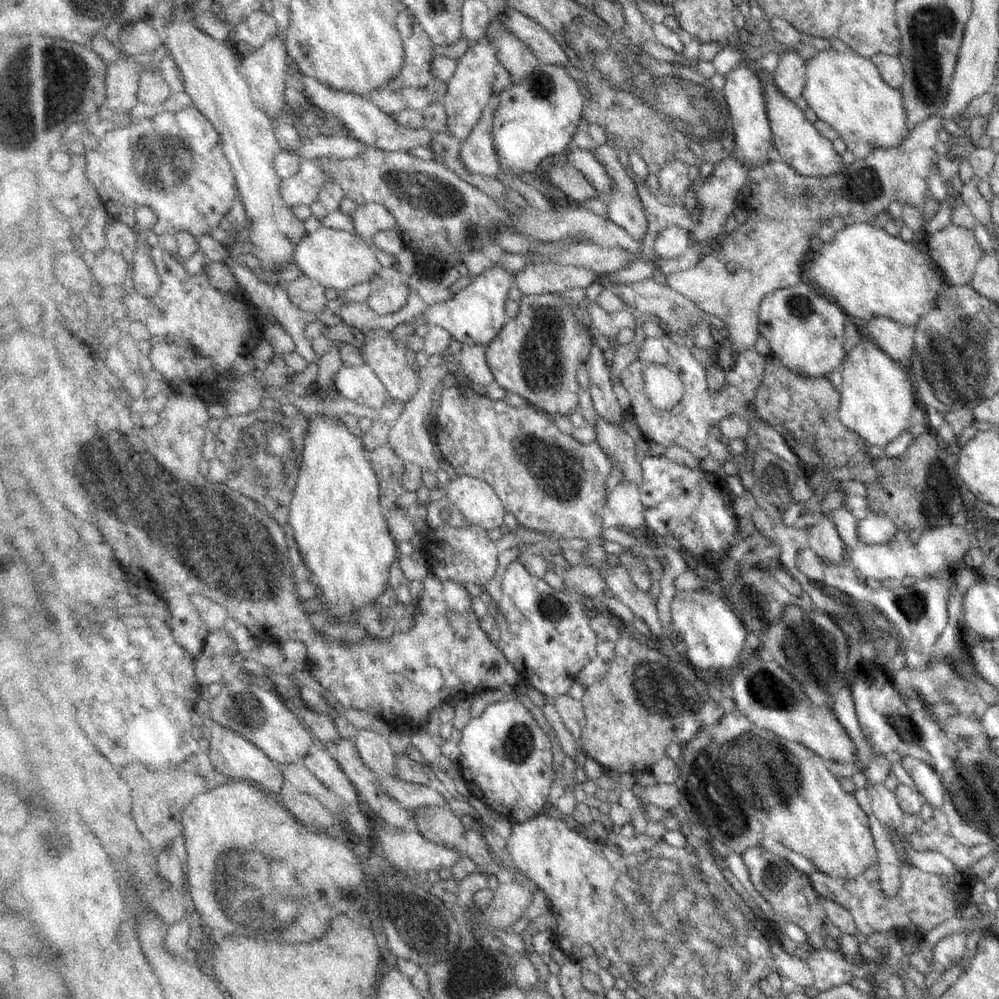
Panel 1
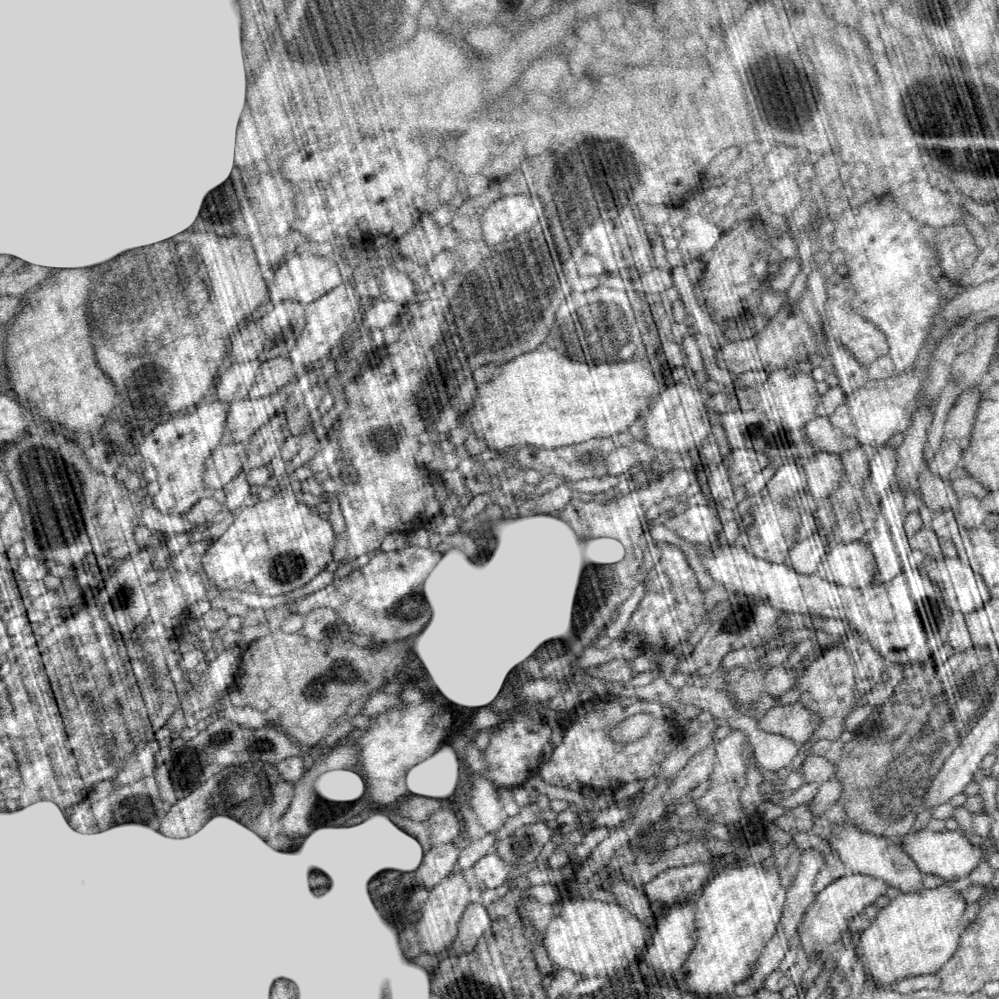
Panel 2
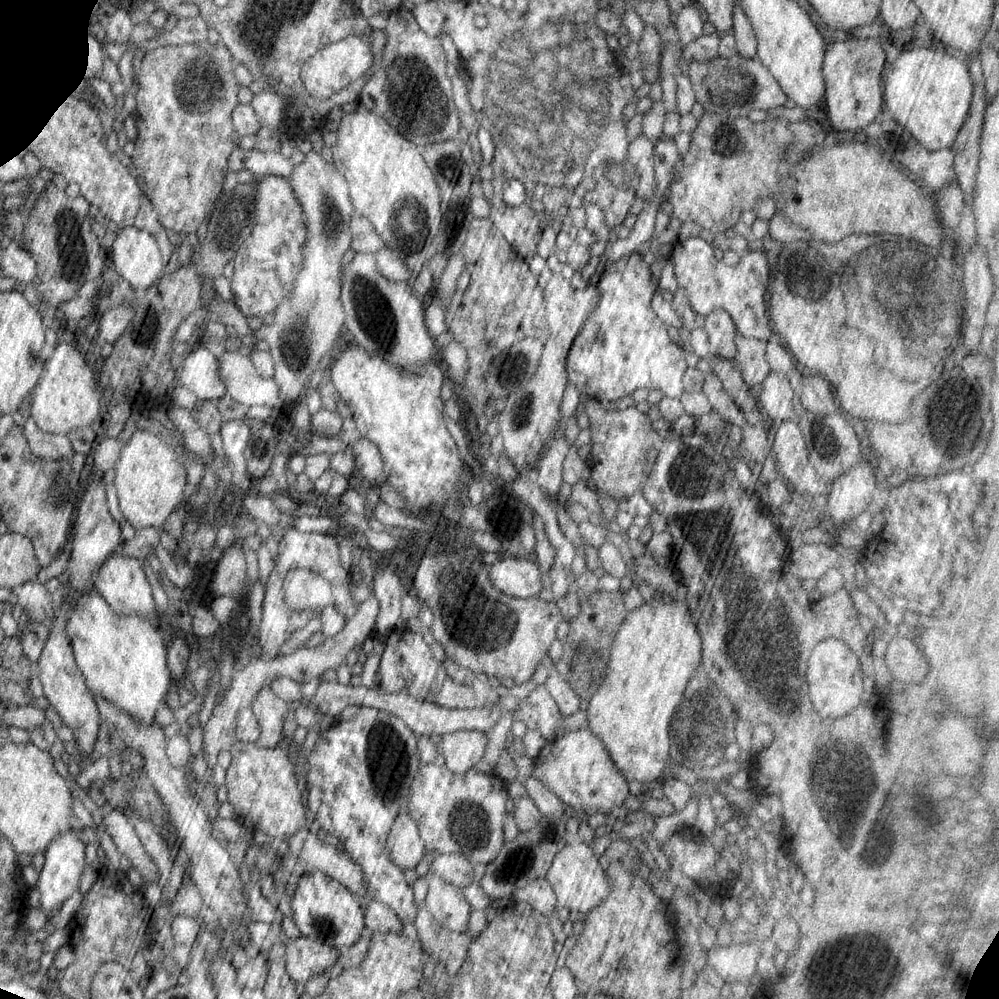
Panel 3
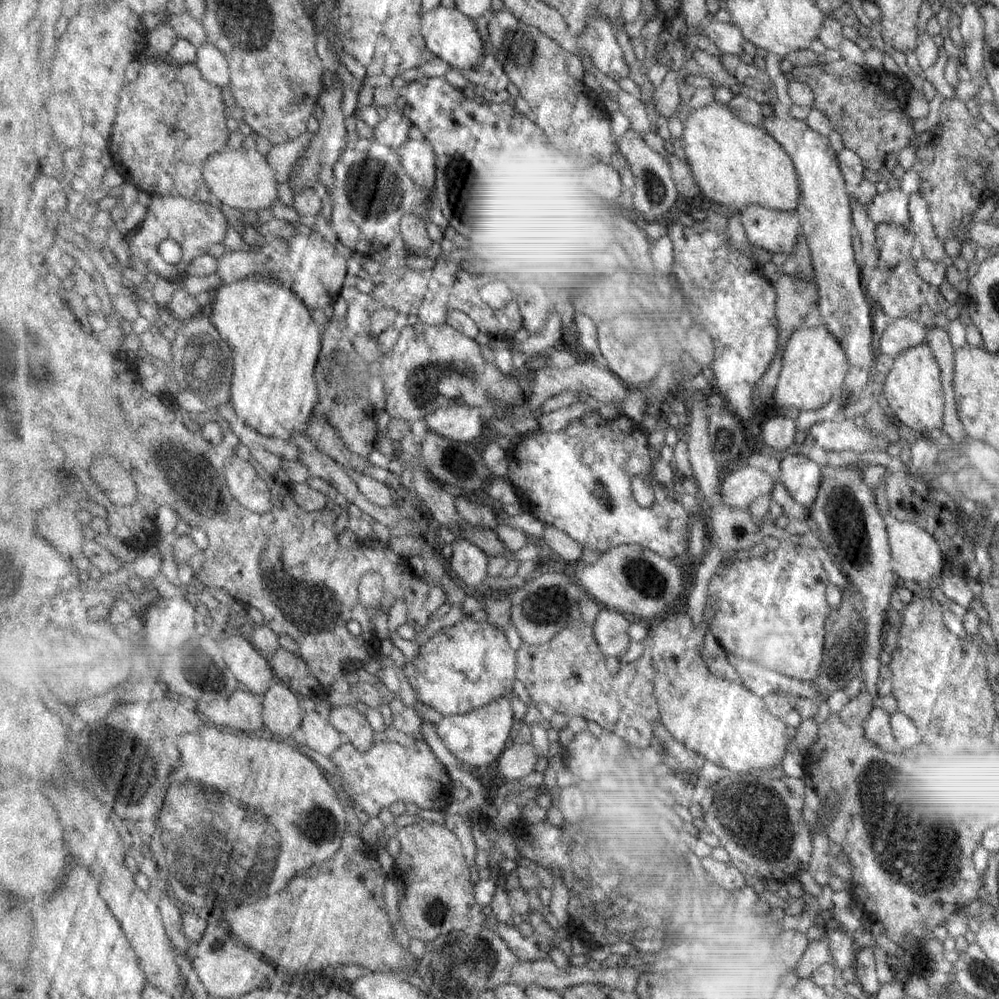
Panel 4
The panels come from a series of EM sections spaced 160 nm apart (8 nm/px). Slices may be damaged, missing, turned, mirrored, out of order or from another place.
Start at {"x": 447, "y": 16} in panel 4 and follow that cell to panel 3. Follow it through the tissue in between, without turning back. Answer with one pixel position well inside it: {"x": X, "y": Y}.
{"x": 323, "y": 909}

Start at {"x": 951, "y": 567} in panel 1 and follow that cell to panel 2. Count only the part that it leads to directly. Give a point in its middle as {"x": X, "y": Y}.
{"x": 437, "y": 928}

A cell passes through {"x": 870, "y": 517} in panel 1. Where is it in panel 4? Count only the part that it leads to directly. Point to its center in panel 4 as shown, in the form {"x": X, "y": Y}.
{"x": 802, "y": 477}

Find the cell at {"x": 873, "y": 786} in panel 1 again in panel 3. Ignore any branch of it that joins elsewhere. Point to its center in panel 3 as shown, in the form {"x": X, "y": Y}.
{"x": 305, "y": 325}

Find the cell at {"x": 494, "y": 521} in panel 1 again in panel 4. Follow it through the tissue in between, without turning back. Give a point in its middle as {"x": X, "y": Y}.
{"x": 461, "y": 422}

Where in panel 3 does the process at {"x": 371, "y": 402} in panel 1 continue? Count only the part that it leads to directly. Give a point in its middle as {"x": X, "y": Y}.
{"x": 574, "y": 766}

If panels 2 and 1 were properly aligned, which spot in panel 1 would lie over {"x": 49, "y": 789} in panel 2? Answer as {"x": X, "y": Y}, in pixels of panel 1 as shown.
{"x": 758, "y": 957}

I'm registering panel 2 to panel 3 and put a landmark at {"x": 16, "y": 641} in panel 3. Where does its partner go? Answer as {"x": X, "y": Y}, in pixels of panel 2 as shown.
{"x": 786, "y": 987}

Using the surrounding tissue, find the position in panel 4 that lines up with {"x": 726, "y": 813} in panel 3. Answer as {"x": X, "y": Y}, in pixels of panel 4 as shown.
{"x": 153, "y": 309}

